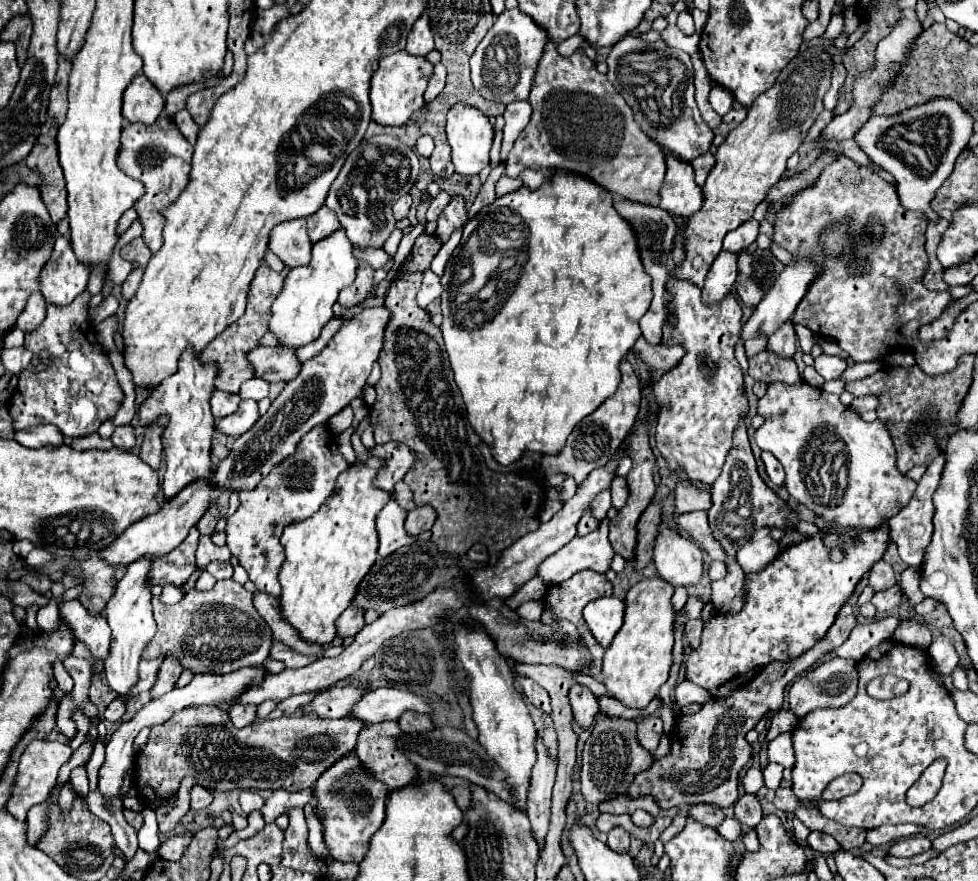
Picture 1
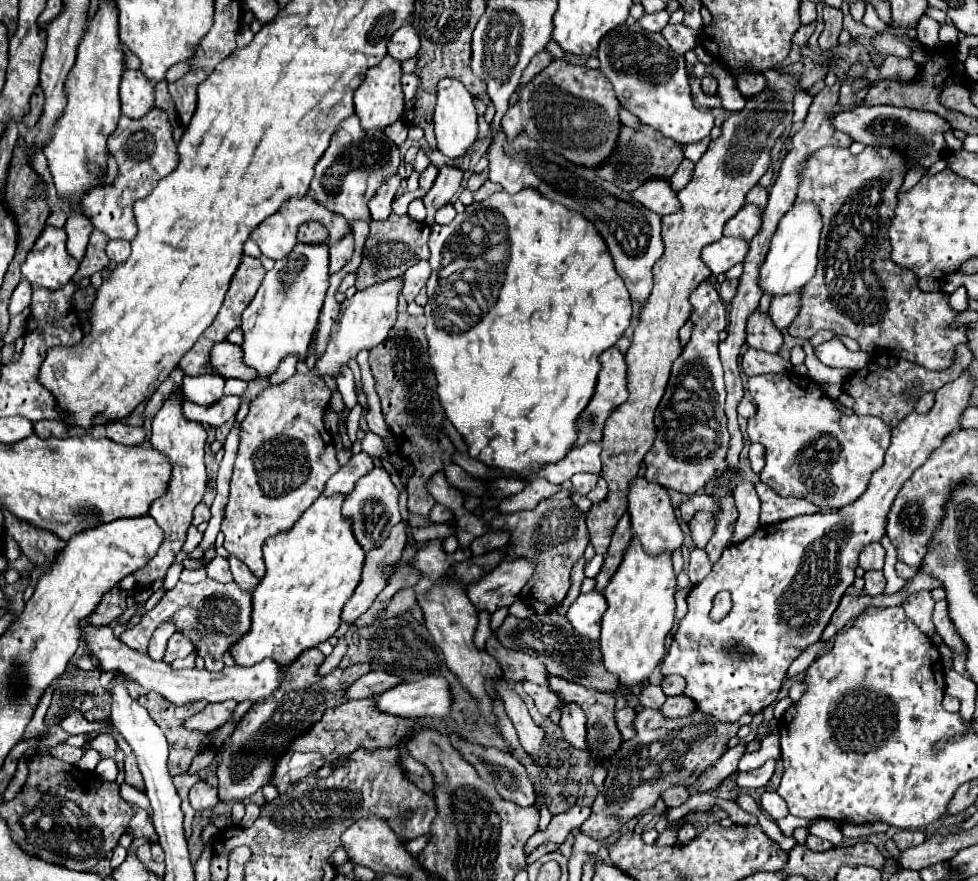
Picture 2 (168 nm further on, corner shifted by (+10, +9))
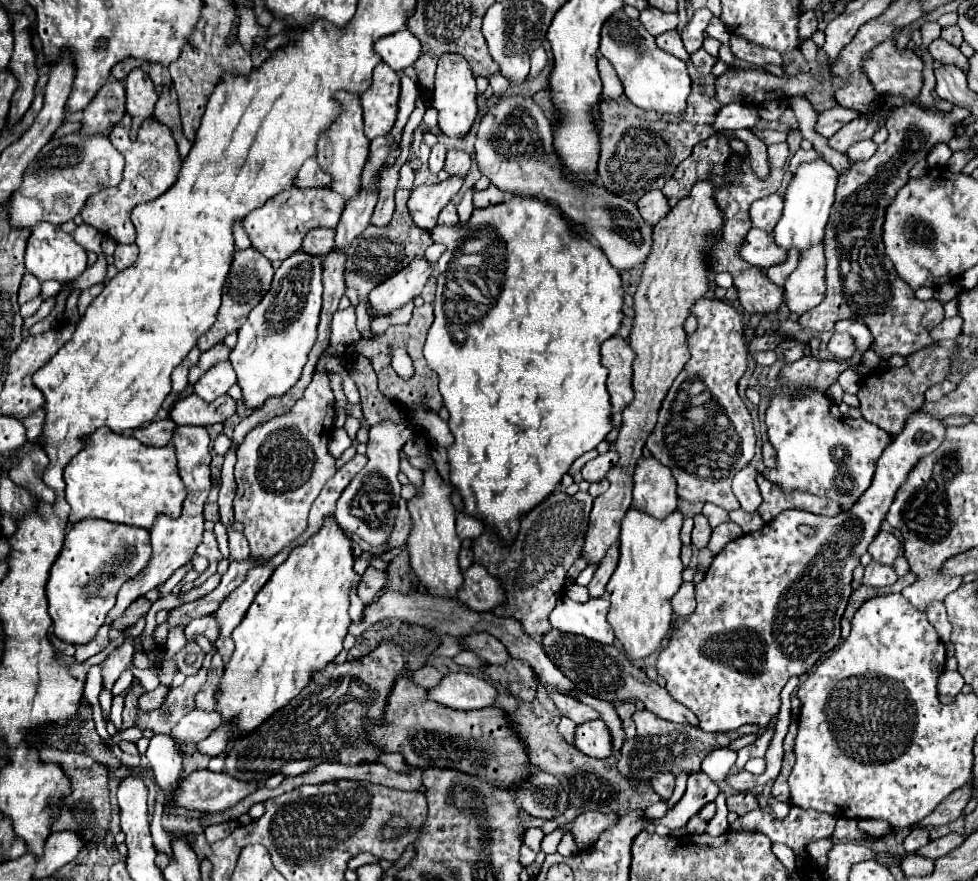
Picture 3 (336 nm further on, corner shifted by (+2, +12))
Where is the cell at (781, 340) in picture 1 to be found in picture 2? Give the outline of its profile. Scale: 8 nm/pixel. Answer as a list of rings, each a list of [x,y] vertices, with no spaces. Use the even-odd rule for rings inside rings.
[[[794,291],[786,297],[772,299],[768,313],[778,329],[786,329],[794,321],[794,317],[798,315],[798,311],[800,311],[800,291]]]

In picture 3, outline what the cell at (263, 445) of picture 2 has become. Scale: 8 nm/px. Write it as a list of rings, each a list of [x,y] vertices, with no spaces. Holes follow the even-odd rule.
[[[316,372],[304,396],[292,406],[290,412],[280,414],[264,424],[252,428],[238,448],[236,462],[236,498],[234,516],[244,524],[244,536],[250,544],[250,558],[258,564],[266,564],[286,546],[290,546],[308,528],[308,512],[312,502],[318,498],[324,484],[336,474],[336,458],[328,452],[328,442],[334,432],[334,392],[330,378],[324,372]]]

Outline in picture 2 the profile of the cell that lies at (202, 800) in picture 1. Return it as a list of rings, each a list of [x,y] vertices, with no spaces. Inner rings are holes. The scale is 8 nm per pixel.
[[[198,781],[190,793],[188,793],[188,799],[190,799],[190,805],[196,809],[196,811],[204,811],[204,809],[212,809],[220,799],[218,799],[218,789],[216,787],[210,787],[206,781]]]

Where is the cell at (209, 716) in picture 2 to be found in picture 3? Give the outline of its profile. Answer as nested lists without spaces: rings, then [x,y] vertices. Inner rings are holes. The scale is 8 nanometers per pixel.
[[[190,710],[190,714],[186,714],[176,726],[174,730],[170,732],[170,736],[178,742],[178,746],[184,746],[184,744],[190,744],[190,742],[200,742],[204,740],[206,736],[210,736],[218,726],[222,726],[224,718],[220,712],[212,710],[212,712],[206,712],[206,710]]]

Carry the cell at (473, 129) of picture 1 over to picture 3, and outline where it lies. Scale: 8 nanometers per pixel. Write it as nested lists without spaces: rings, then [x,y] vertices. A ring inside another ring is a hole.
[[[444,54],[438,60],[438,70],[436,70],[436,84],[434,84],[434,94],[432,94],[432,106],[438,110],[438,126],[440,130],[450,136],[450,138],[464,138],[472,124],[478,118],[478,104],[476,104],[476,80],[470,72],[470,66],[464,56],[460,54]]]

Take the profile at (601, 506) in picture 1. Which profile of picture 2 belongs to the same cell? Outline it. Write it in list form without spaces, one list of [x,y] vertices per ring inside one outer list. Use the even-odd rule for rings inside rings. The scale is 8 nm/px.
[[[576,473],[570,481],[572,481],[574,491],[578,491],[580,495],[586,495],[588,491],[594,489],[598,477],[600,477],[600,475],[596,475],[596,473]]]

